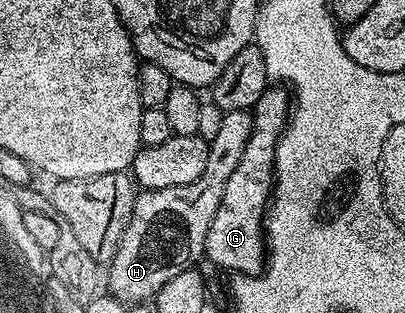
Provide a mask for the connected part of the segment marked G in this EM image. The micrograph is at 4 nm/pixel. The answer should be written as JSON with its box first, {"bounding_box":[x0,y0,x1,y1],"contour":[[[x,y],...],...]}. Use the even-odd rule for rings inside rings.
{"bounding_box":[205,86,292,275],"contour":[[[267,86],[265,93],[252,109],[252,137],[244,145],[244,157],[236,165],[232,177],[224,185],[220,209],[208,225],[205,258],[229,273],[260,275],[266,266],[267,248],[264,246],[264,216],[274,189],[274,158],[282,134],[292,114],[292,95],[285,86]]]}

